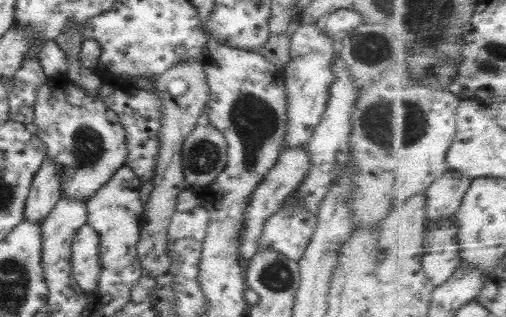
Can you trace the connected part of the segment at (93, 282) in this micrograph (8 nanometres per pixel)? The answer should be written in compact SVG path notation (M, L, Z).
M83 225L72 242L73 276L85 291L94 292L100 277L100 236L88 225Z

